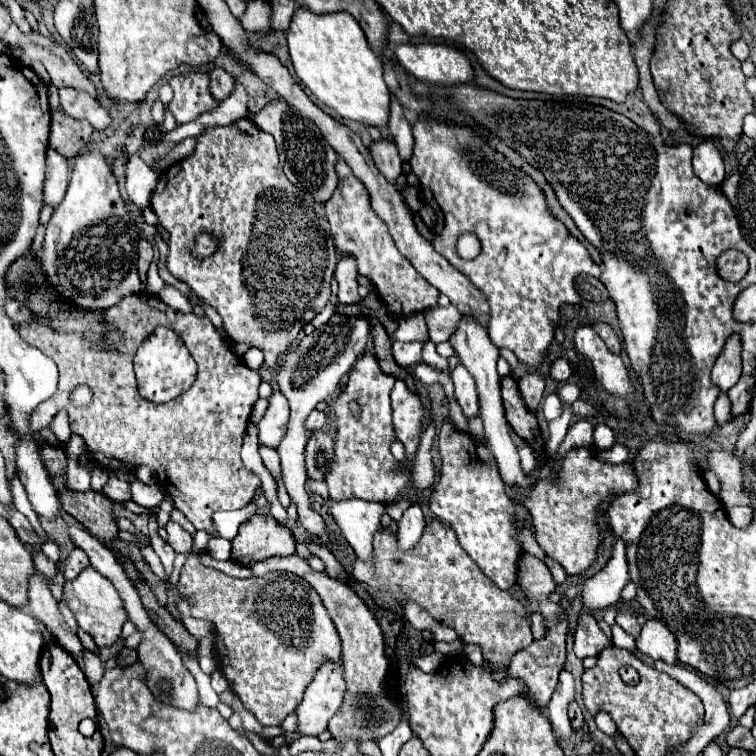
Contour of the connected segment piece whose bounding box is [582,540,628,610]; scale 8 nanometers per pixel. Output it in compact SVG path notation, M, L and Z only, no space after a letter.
M616 542L608 564L588 578L582 586L582 606L586 610L604 610L620 600L622 588L628 584L628 564L624 542Z

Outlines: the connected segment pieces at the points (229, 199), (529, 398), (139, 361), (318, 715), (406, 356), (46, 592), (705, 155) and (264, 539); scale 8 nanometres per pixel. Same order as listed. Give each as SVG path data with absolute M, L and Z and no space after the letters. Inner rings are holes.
M242 118L226 128L208 130L196 140L196 152L166 168L152 194L150 206L168 232L168 270L222 316L230 340L260 348L266 356L264 366L274 368L278 356L290 350L302 328L328 304L336 246L332 238L326 238L312 206L298 196L298 188L284 176L272 136L260 132L252 120ZM202 230L220 236L220 248L210 258L192 260L188 248L192 248L194 234Z
M530 372L526 374L520 382L518 382L518 390L520 390L520 396L526 404L526 408L536 414L540 402L542 402L542 392L544 392L544 378L536 372Z
M156 328L134 354L134 372L138 382L138 394L154 404L170 402L184 394L196 380L196 362L186 350L184 342L170 328Z
M342 662L320 668L312 684L306 688L302 702L294 710L298 718L296 732L304 736L318 736L324 732L330 716L336 714L340 700L344 700L344 688Z
M394 342L392 344L392 356L398 366L416 366L422 362L422 342Z
M34 574L30 578L30 592L28 592L28 606L32 616L46 626L46 630L56 638L56 642L66 650L72 652L72 656L80 662L82 660L82 644L76 636L76 632L64 622L58 602L54 600L50 588L42 582L40 574Z
M702 140L694 148L694 158L692 158L692 168L694 174L710 186L720 186L724 180L724 158L722 150L712 142L712 140Z
M252 516L232 540L232 560L248 566L272 556L292 556L296 540L292 532L272 516Z

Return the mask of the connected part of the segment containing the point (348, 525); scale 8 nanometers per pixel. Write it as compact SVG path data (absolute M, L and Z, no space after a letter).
M340 500L330 504L330 512L340 526L342 536L354 548L356 556L362 560L372 560L372 536L380 526L380 516L384 504L366 502L366 500Z

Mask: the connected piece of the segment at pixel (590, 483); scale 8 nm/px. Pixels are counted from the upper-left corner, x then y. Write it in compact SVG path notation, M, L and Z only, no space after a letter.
M572 448L558 472L558 482L550 484L540 480L536 488L522 496L522 504L532 514L532 528L540 548L562 564L568 576L580 574L596 560L600 544L600 528L596 524L596 512L604 498L612 498L616 492L636 488L638 480L630 464L604 464L588 448Z

